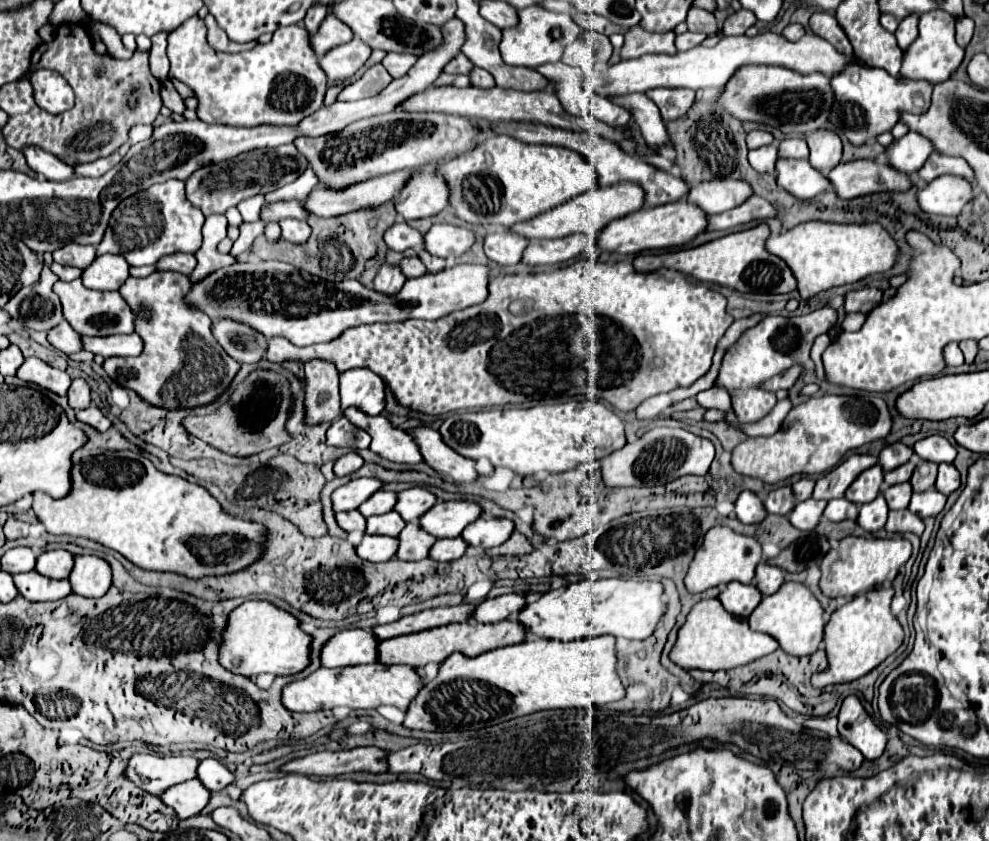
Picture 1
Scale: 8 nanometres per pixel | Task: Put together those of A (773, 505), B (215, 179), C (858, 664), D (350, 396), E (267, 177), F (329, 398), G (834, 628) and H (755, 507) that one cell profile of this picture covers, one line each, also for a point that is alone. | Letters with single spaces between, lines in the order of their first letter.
A
B E
C G
D
F
H

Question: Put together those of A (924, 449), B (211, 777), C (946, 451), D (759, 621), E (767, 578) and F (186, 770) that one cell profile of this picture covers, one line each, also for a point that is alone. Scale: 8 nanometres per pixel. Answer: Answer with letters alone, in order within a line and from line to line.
A C
B
D
E
F

